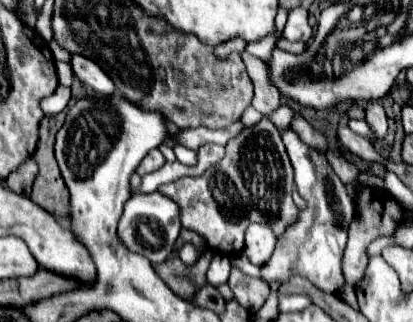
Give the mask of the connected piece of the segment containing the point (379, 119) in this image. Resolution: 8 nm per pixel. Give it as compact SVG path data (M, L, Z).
M368 102L364 104L364 112L366 112L366 122L370 122L372 128L376 128L374 132L378 134L378 140L382 140L386 136L386 112L382 108L382 104L378 102Z

